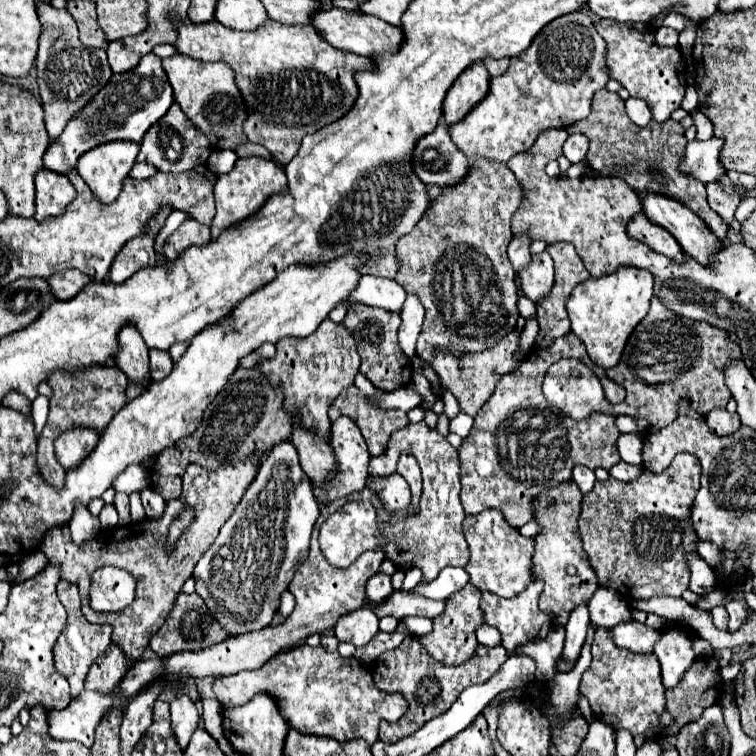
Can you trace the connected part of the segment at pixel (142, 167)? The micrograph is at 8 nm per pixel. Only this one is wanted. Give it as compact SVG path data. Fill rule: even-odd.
M135 164L135 168L129 172L131 178L135 180L145 180L145 178L151 178L157 170L153 166L147 166L147 164Z

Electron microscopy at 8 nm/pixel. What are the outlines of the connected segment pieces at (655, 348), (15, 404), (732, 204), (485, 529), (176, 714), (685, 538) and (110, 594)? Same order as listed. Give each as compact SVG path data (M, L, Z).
M653 296L647 316L629 336L621 362L607 370L607 376L627 390L625 400L611 406L611 414L637 418L639 430L647 434L671 424L681 400L689 400L699 414L707 414L713 408L725 408L731 400L731 392L725 386L723 372L733 360L741 360L741 348L725 330L681 318Z
M9 392L5 398L3 398L3 404L9 406L9 408L15 408L17 412L21 414L29 415L31 411L31 402L25 400L25 396L17 394L17 392Z
M709 182L709 184L707 184L707 200L709 200L709 206L711 206L711 208L721 216L721 220L725 220L725 224L729 226L729 224L733 222L733 214L735 214L735 208L737 208L737 204L739 204L739 198L725 194L717 182Z
M485 510L475 516L467 516L463 522L463 532L471 550L471 560L465 566L471 582L481 592L493 592L501 598L513 598L529 586L531 574L531 558L535 540L525 538L519 530L511 528L499 510Z
M185 694L177 696L169 706L171 706L171 728L177 736L177 744L181 748L185 748L199 722L197 708Z
M677 454L673 462L661 474L643 470L643 474L631 482L619 482L609 478L595 482L589 496L583 496L579 532L591 568L595 570L599 584L617 590L625 600L641 600L653 596L681 596L689 584L687 554L697 552L699 536L691 524L691 506L699 490L701 466L693 454Z
M101 566L91 574L89 606L95 612L117 612L133 602L133 576L127 570Z

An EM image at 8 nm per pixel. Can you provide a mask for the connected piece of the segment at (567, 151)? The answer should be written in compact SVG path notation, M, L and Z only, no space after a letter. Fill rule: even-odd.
M571 134L563 144L563 154L571 164L577 164L585 160L587 146L589 146L589 140L583 134Z

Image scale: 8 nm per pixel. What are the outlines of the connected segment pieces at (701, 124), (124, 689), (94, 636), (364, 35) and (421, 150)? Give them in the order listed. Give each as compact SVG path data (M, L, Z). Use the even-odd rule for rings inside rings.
M693 110L691 118L697 129L696 139L703 141L713 137L713 125L709 124L709 120L705 120L705 116L701 116L701 112Z
M334 502L329 506L321 505L321 515L314 525L311 535L311 550L309 550L309 558L301 564L301 568L297 570L297 576L293 578L293 582L289 584L289 592L295 596L297 604L295 610L291 612L289 620L281 626L269 626L263 628L259 632L251 632L251 634L239 634L233 636L221 644L215 644L213 648L201 650L201 652L179 652L177 656L169 656L169 658L153 658L153 660L139 660L121 680L119 688L119 696L125 696L125 700L131 700L135 696L135 692L141 692L145 686L149 686L153 680L161 678L161 676L171 676L171 678L185 678L185 676L195 676L195 678L203 678L203 676L229 676L241 670L257 670L261 668L271 656L275 656L279 650L283 648L293 648L299 640L303 640L305 636L317 632L325 632L327 628L333 628L335 622L351 610L357 610L361 606L365 606L365 584L371 576L377 574L381 562L383 562L383 552L381 550L369 550L363 552L349 568L335 568L331 566L323 554L317 536L321 524L325 522L327 514L332 514L334 508L339 508L339 502Z
M59 580L57 584L57 596L61 600L61 604L65 606L67 610L67 624L63 628L63 632L59 634L55 646L53 646L53 660L55 660L55 668L57 672L61 672L69 684L71 684L71 692L73 692L73 698L83 690L83 682L85 682L85 676L93 664L93 660L97 656L101 656L105 652L105 648L111 644L111 632L113 628L109 624L89 624L83 614L81 614L81 600L79 600L79 592L77 592L77 586L71 584L71 582L65 582L65 580Z
M323 4L313 16L311 16L311 26L317 30L317 34L333 44L335 48L341 48L341 50L349 50L349 52L357 52L361 56L367 56L371 58L373 54L379 54L379 52L395 52L399 46L401 46L401 40L403 40L403 32L399 26L391 26L391 24L385 24L381 22L381 18L377 16L367 16L367 14L359 14L355 10L343 10L343 8L335 8L331 4Z
M439 122L425 140L417 142L417 150L413 152L413 170L427 186L457 184L465 176L467 158L453 144L443 122Z

